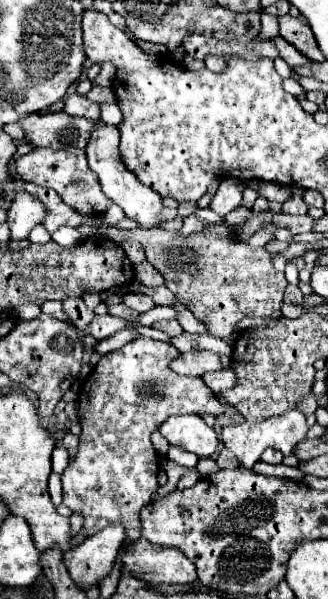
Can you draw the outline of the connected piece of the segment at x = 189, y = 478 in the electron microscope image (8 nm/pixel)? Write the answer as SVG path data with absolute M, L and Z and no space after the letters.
M188 467L188 469L186 469L186 473L182 475L182 479L178 481L178 490L184 490L186 487L192 487L192 485L196 485L196 483L198 483L198 479L200 479L200 473L198 473L198 469L196 469L196 467Z

